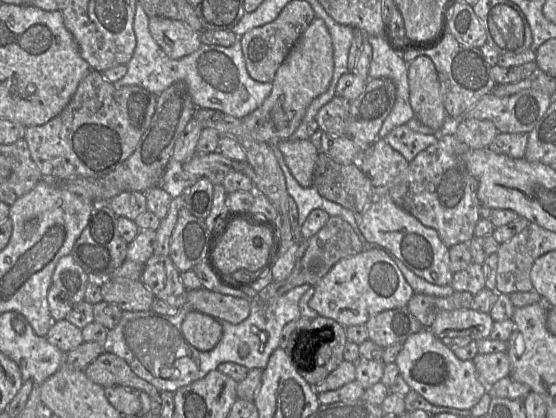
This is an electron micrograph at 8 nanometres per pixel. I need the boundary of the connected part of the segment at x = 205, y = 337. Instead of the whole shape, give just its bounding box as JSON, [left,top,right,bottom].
[182,311,223,351]

